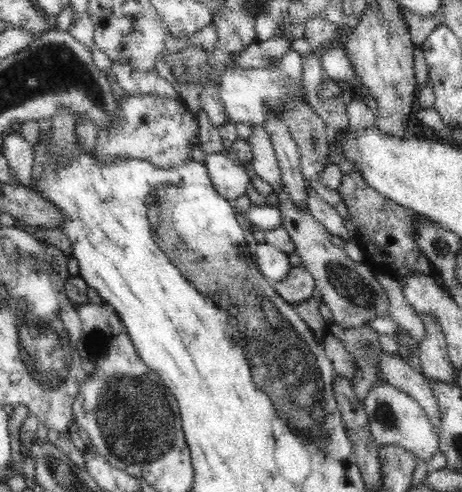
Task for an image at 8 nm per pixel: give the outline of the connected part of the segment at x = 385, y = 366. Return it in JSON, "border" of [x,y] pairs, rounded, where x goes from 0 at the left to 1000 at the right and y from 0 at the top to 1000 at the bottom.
{"border":[[[829,715],[820,738],[820,758],[833,770],[831,778],[887,801],[922,837],[939,876],[944,880],[952,876],[952,829],[948,829],[935,785],[926,780],[926,772],[911,754],[887,746],[874,728]]]}

